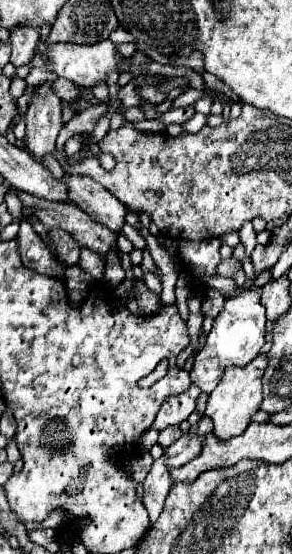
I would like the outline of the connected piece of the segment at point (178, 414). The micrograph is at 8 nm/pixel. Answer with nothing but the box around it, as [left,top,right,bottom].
[154,384,202,430]

